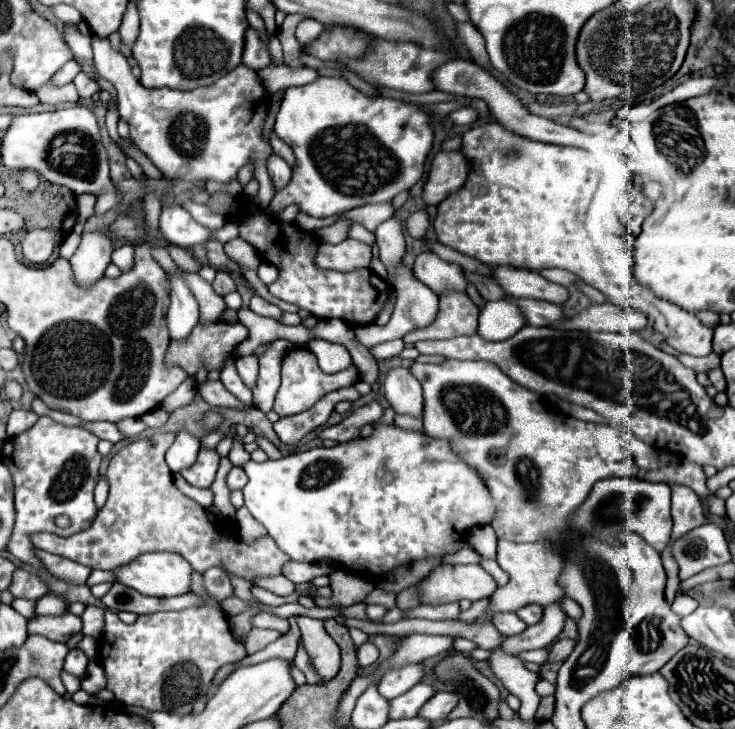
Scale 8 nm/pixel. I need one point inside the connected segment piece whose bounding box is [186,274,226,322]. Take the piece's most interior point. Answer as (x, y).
(211, 305)

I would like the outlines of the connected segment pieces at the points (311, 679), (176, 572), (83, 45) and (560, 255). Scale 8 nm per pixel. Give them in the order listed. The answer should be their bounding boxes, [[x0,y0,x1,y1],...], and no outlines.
[[292,640,324,684],[114,552,192,598],[64,24,93,64],[434,122,712,356]]

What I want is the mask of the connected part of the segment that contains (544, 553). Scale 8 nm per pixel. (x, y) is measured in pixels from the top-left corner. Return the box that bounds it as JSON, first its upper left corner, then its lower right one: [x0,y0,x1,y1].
[474,540,564,624]

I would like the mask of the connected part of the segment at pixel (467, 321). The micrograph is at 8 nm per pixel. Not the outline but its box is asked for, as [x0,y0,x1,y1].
[404,292,478,344]

